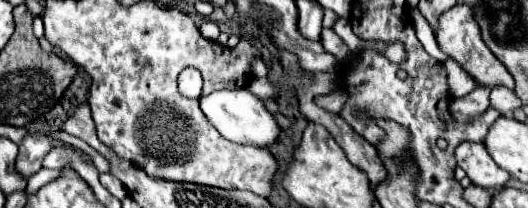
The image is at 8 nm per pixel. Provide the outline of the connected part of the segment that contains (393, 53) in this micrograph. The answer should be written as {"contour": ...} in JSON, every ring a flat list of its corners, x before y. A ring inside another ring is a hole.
{"contour":[[394,42,394,44,374,44,374,48,382,48,382,56,390,58,390,62,406,60,406,50,398,42]]}

